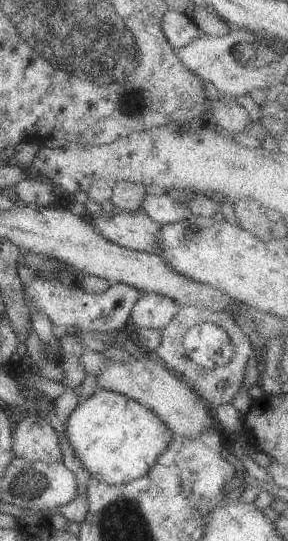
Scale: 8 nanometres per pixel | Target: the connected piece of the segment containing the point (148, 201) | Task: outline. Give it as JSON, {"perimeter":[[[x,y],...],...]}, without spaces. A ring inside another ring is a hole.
{"perimeter":[[[166,193],[157,196],[145,195],[138,211],[143,212],[149,219],[159,224],[181,221],[181,219],[187,219],[192,215],[185,205],[169,198]]]}

